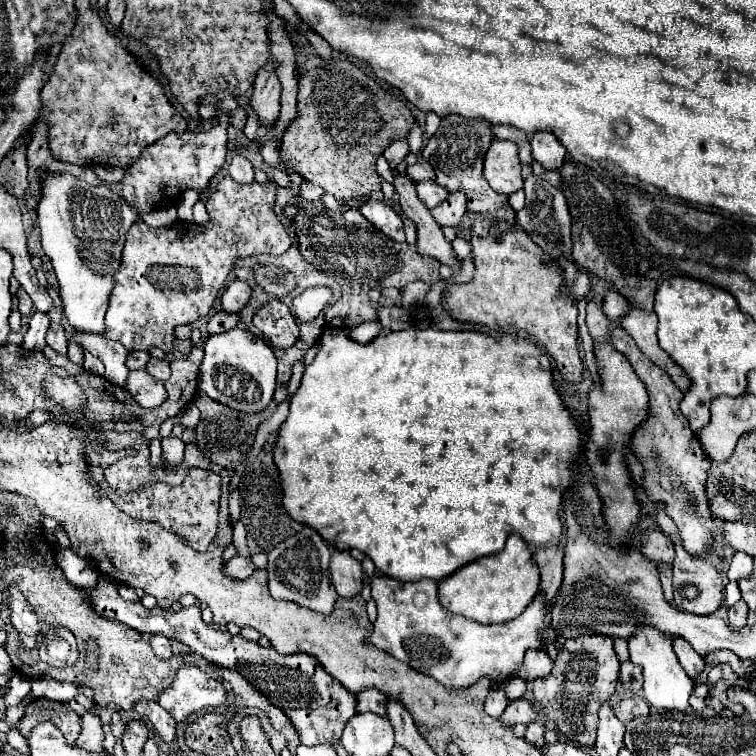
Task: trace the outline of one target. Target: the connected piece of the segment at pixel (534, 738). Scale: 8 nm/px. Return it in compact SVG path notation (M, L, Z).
M534 722L527 727L527 735L525 735L525 739L529 741L529 743L533 743L533 745L537 745L537 747L541 747L545 741L543 741L543 735L545 735L545 731L547 731L547 727L540 722Z

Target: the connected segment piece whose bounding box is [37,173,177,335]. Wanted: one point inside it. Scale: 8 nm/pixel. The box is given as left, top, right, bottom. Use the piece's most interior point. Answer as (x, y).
(83, 228)

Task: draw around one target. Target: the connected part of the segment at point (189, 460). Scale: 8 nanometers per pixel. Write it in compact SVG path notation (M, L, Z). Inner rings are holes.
M193 443L185 445L185 461L183 461L183 469L191 469L191 467L201 467L201 469L213 469L213 463L209 463L199 449Z

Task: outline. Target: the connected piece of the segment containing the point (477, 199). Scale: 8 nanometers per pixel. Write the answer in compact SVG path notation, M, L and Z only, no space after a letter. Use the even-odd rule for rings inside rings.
M451 115L443 119L441 129L427 139L425 149L421 151L423 159L427 159L435 167L435 181L447 189L447 193L463 191L467 195L467 211L469 213L481 213L491 215L495 219L501 219L509 225L515 225L515 211L511 209L505 195L497 195L483 177L483 159L491 145L493 133L489 123L485 121L473 121L473 119L461 119L457 115ZM461 121L461 123L459 123Z

